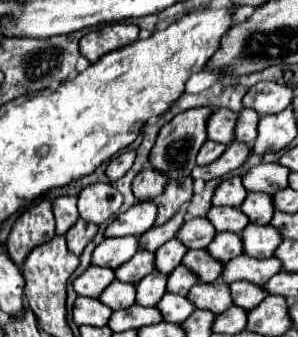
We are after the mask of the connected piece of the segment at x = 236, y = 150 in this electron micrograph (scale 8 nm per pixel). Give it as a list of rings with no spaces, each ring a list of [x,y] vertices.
[[[234,141],[234,143],[228,145],[228,149],[224,151],[224,155],[222,155],[220,159],[216,159],[214,163],[210,163],[210,165],[206,165],[206,167],[194,167],[192,177],[194,177],[194,179],[204,179],[204,181],[222,177],[222,175],[226,175],[226,173],[242,167],[250,153],[252,153],[252,149],[250,149],[246,143]]]

